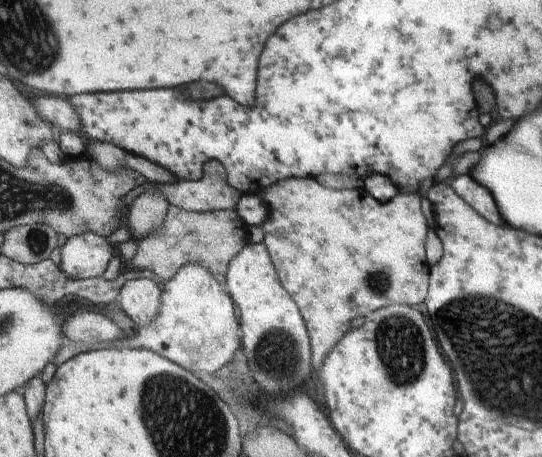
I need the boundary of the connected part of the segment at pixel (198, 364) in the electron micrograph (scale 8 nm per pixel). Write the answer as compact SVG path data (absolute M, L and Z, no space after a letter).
M187 264L173 276L173 280L165 284L161 296L161 310L153 324L139 327L135 338L119 339L105 344L80 343L73 347L67 345L57 352L52 363L58 368L74 356L95 350L147 348L195 375L199 372L215 375L231 363L237 350L241 348L242 329L240 322L237 322L233 303L235 302L227 288L217 282L212 270L205 268L203 264Z

